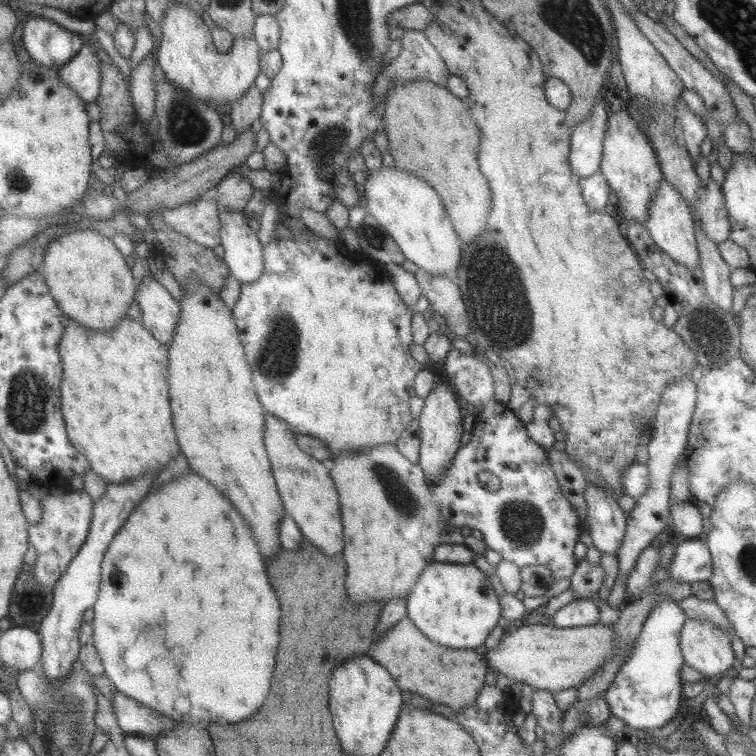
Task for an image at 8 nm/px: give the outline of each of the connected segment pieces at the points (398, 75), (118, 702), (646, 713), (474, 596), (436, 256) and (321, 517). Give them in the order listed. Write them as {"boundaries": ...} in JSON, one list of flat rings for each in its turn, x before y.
{"boundaries":[[[405,29,401,36,400,54,393,58,389,64,380,68,378,76,374,78,372,84,371,95,373,98,372,107,381,100,381,96,385,94,385,90,391,82,405,81,429,81,439,86,445,86,449,72,444,66,444,62,435,48,428,42,422,31]],[[115,688,111,696,113,697,110,703,115,712,117,726,124,734,155,740,159,733,177,725,171,717,163,716,149,707,140,705,135,700,117,692]],[[659,599,649,611,631,652,603,692,609,714,623,720,639,734,650,736,671,722,679,710,679,702,683,699,679,668,684,665,679,638,685,619,678,601]],[[432,562,419,573,406,600,406,618,429,641,452,649,474,649,485,642,500,617,489,576,471,564]],[[380,166,378,172,365,177,365,212,376,220,397,247,403,258,413,262,417,268,431,275,455,276,463,243,455,234,453,226,439,195,427,182,411,175,407,170]],[[265,413,264,415,263,440,282,508,297,524,303,539,309,541,312,546,315,546,327,558,341,555,344,548,344,535,340,518,340,505,338,493,327,468,323,466,320,460,311,458,307,453,301,451,297,447,297,443,295,443,295,432,291,431,291,427,287,426,287,423,277,419,271,413]]]}

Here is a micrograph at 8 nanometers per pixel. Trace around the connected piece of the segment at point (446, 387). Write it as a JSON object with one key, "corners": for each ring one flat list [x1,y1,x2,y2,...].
{"corners":[[439,375,435,387,425,396,423,407,417,418,420,426,419,460,417,460,417,464,421,467,423,476,432,482,432,486,436,484,439,475,443,475,443,471,448,471,451,459,455,457,457,449,461,446,459,438,464,431,461,426,462,414,463,410,457,404,457,396,451,389,451,384,448,384,447,380]]}

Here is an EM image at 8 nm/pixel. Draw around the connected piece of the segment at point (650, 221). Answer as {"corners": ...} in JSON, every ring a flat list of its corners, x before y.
{"corners":[[665,179,659,181,655,195,651,197,649,215,644,224,647,227,649,236,655,246,659,247,663,253,671,257,673,261,689,269,699,267,699,254,697,254,696,240,694,236,694,222,692,211,685,199,681,197,679,191,669,185]]}

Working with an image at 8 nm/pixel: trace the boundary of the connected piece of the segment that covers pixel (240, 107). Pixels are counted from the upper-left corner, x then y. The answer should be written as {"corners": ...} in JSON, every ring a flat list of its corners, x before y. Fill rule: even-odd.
{"corners":[[255,85,250,86,243,97,231,103,230,124,235,130,235,134,241,134,250,128,252,122,259,120,261,110,261,94]]}

